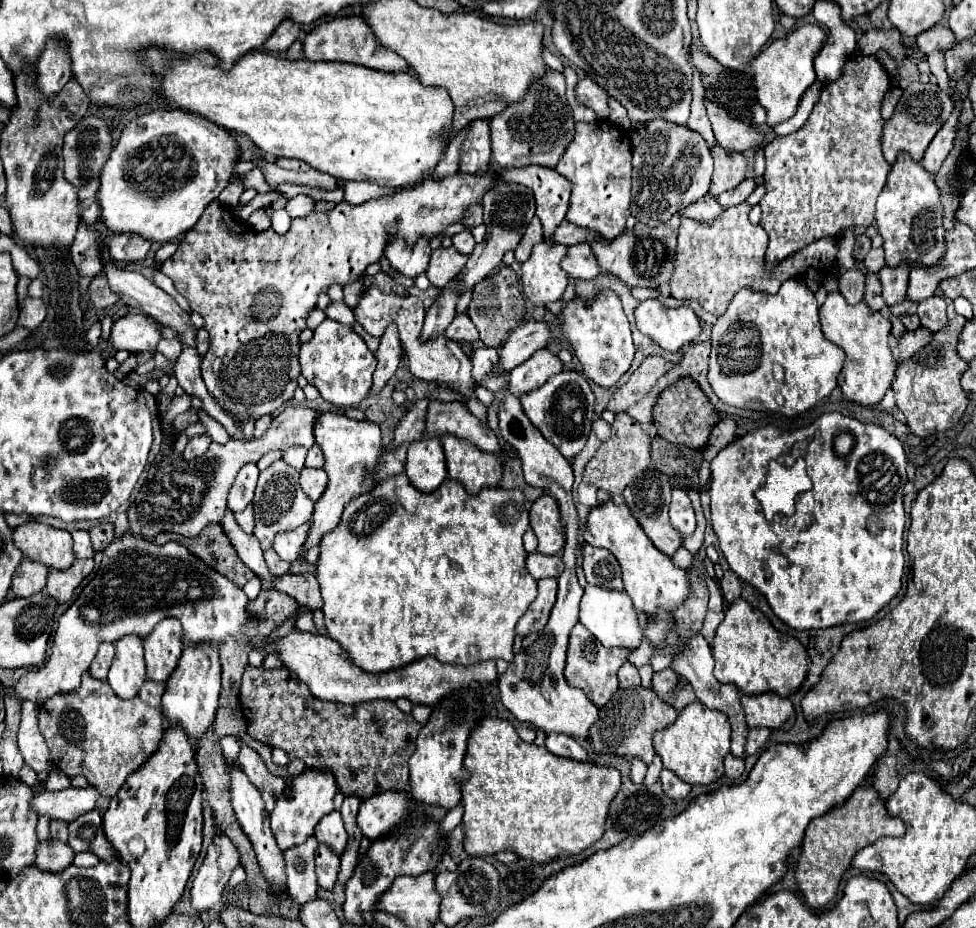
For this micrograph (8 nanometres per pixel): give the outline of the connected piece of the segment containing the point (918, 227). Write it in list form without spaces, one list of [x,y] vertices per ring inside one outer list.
[[[901,152],[897,162],[889,170],[887,182],[877,198],[875,222],[879,234],[885,240],[885,262],[891,268],[899,266],[901,262],[937,266],[947,252],[941,194],[935,186],[933,176],[907,152]]]

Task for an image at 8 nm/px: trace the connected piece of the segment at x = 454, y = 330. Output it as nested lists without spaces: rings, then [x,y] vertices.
[[[455,314],[453,322],[447,326],[445,334],[447,334],[447,338],[451,338],[455,342],[475,342],[475,340],[479,340],[475,324],[471,322],[471,318],[467,314]]]

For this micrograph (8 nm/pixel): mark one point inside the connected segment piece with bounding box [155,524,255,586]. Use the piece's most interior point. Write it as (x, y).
(212, 546)

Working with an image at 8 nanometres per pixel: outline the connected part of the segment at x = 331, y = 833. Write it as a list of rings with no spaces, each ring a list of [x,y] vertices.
[[[337,810],[323,816],[323,820],[317,824],[315,838],[319,842],[327,842],[337,854],[343,854],[343,850],[347,846],[347,830],[345,830],[343,818]]]

